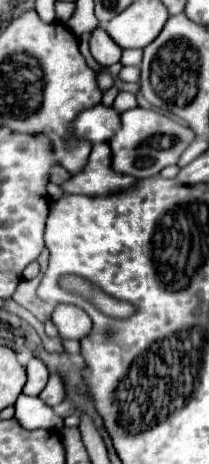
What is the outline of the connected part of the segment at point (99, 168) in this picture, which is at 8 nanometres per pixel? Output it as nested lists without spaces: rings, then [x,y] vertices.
[[[106,142],[94,144],[88,156],[86,166],[72,174],[66,182],[60,184],[64,194],[86,194],[86,196],[100,196],[110,194],[114,190],[132,188],[136,178],[130,176],[114,176],[110,172],[110,146]]]

